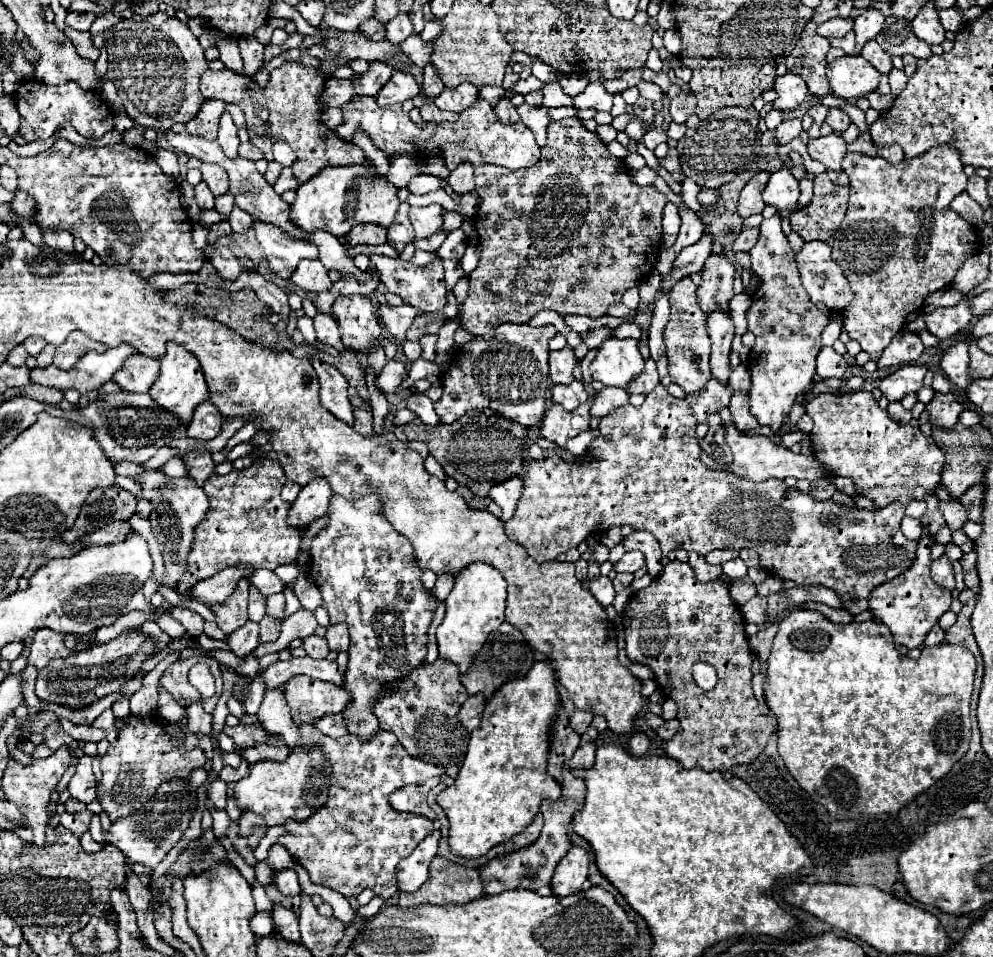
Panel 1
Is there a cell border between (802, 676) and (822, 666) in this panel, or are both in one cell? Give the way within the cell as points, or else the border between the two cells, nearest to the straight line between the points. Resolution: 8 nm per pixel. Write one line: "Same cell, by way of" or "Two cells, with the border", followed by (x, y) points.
Same cell, by way of (814, 679)

